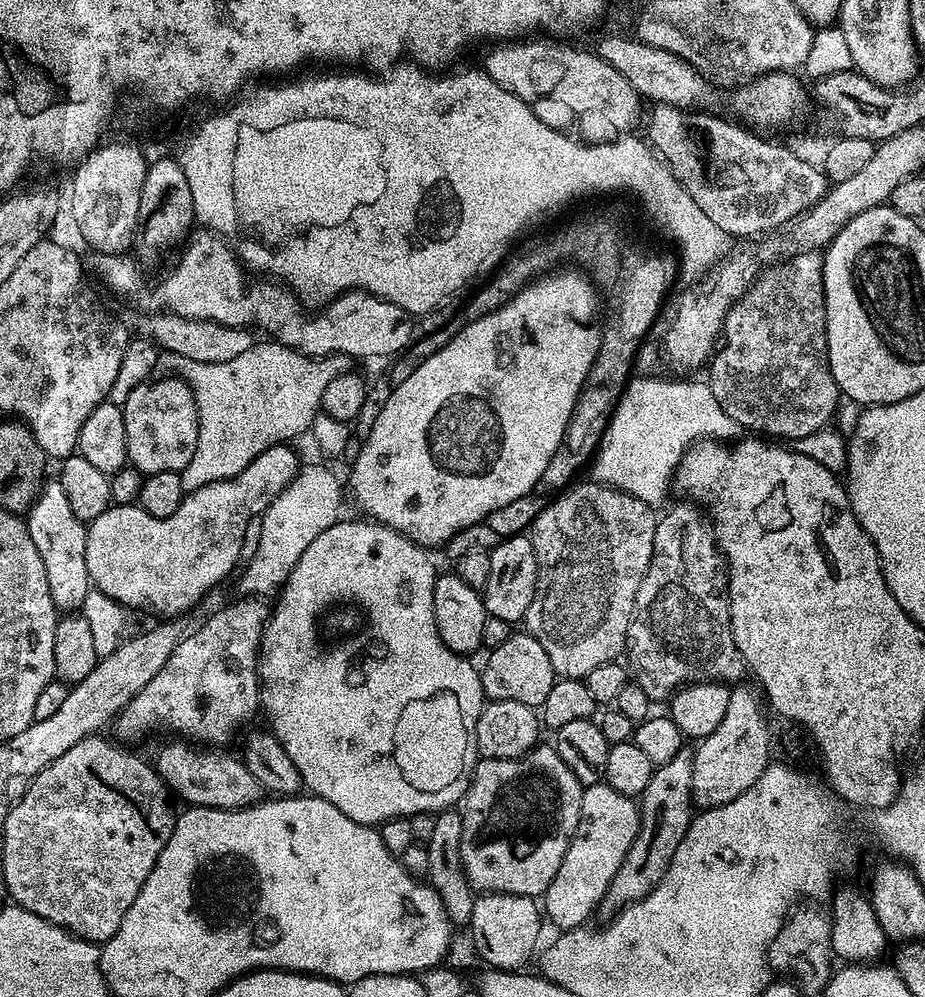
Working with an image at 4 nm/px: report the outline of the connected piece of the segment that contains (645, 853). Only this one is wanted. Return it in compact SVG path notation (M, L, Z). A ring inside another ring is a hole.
M682 750L670 758L670 762L659 765L653 771L650 786L646 786L639 796L640 829L604 895L602 908L608 914L619 912L629 902L644 900L655 890L658 882L662 882L674 858L674 850L678 850L678 842L682 842L686 830L692 825L692 762L693 757Z

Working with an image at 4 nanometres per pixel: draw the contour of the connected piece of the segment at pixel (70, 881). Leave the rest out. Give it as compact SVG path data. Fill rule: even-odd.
M93 734L78 742L78 746L70 746L62 758L50 762L32 779L32 785L2 825L2 862L6 866L8 896L16 899L13 901L19 907L38 914L38 918L46 918L97 946L103 945L122 926L126 910L134 906L134 898L138 898L146 878L150 878L158 854L170 842L177 818L168 801L170 789L156 768L127 752L123 743L112 740L107 740L104 734Z

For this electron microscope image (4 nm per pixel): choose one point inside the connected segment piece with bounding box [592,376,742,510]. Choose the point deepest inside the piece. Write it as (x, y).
(656, 422)

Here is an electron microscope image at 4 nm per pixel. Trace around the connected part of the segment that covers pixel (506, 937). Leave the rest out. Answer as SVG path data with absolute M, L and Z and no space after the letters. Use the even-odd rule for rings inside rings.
M485 892L476 896L474 902L474 910L472 911L472 918L470 921L470 929L472 928L472 944L476 947L476 952L485 960L487 967L492 970L520 970L525 967L524 963L533 956L537 951L536 943L540 940L540 916L542 920L542 908L539 903L533 897L530 896L519 896L518 894L506 894L505 892Z

